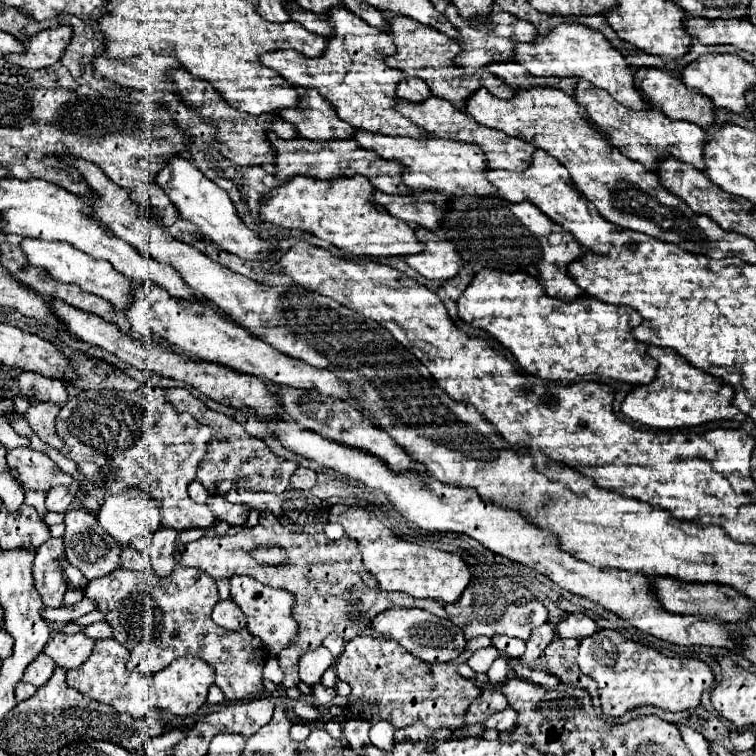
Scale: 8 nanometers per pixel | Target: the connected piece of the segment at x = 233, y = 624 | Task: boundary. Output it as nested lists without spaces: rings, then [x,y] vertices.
[[[231,599],[219,601],[215,605],[215,609],[213,609],[213,621],[219,627],[225,627],[229,631],[237,631],[237,629],[245,627],[245,615],[243,615],[243,611]]]

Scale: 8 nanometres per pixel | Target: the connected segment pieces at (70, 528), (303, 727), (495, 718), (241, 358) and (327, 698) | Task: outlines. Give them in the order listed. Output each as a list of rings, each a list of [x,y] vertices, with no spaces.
[[[71,509],[65,513],[65,557],[71,565],[75,565],[89,581],[99,579],[103,575],[111,575],[113,571],[121,569],[121,547],[117,545],[115,539],[107,535],[105,529],[97,523],[97,515],[87,511],[87,509]]]
[[[304,722],[294,723],[290,729],[291,738],[296,741],[304,741],[310,733],[311,729],[309,725]]]
[[[507,707],[507,709],[499,711],[497,715],[491,715],[485,721],[485,727],[493,727],[497,731],[509,731],[509,729],[513,729],[515,719],[517,719],[517,711],[513,707]]]
[[[135,285],[135,299],[131,309],[125,313],[131,329],[135,333],[151,331],[153,335],[159,335],[173,343],[175,347],[189,351],[189,355],[217,363],[223,367],[229,367],[239,373],[263,377],[265,383],[273,383],[279,387],[297,387],[297,389],[317,389],[321,395],[335,397],[335,399],[349,399],[349,387],[347,383],[333,373],[325,369],[315,369],[303,361],[297,361],[275,347],[269,347],[263,339],[257,335],[249,335],[241,325],[233,323],[231,319],[219,317],[217,309],[211,303],[185,303],[183,299],[173,299],[163,287],[153,285]]]
[[[317,683],[317,685],[311,687],[311,695],[313,695],[313,705],[315,707],[325,707],[333,701],[337,691],[335,691],[335,687],[323,687],[321,683]]]

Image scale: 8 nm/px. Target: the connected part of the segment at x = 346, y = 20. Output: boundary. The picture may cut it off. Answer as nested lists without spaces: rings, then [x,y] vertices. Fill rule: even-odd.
[[[335,7],[327,21],[335,27],[335,35],[327,41],[329,51],[325,51],[323,59],[309,59],[295,51],[273,51],[269,55],[261,55],[261,61],[281,73],[295,87],[313,87],[323,93],[327,101],[337,109],[339,117],[347,121],[355,129],[383,133],[393,137],[427,137],[421,127],[405,119],[397,109],[397,83],[403,81],[403,71],[393,69],[385,63],[387,57],[395,55],[397,47],[389,33],[371,27],[357,15],[353,15],[345,7]]]

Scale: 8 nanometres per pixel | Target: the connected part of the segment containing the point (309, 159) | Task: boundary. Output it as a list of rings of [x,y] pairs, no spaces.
[[[269,133],[269,141],[273,149],[277,151],[275,157],[275,167],[277,167],[277,179],[289,181],[297,175],[313,177],[313,179],[337,179],[337,177],[353,177],[353,175],[365,175],[379,191],[389,193],[389,195],[409,195],[411,189],[401,181],[403,175],[403,165],[395,161],[385,161],[381,159],[375,151],[367,151],[359,147],[353,139],[345,141],[329,141],[329,143],[313,143],[309,139],[291,139],[283,141],[275,137],[275,133]]]

